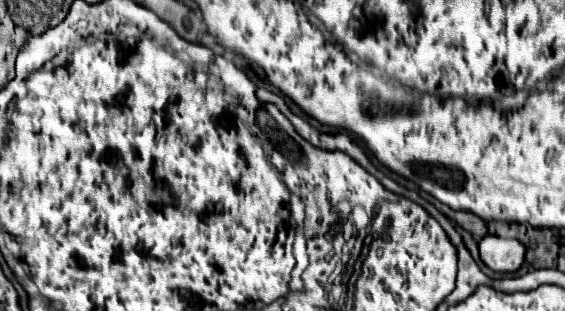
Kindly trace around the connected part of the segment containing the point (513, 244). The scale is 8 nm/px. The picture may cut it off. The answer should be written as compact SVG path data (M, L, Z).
M485 236L479 242L481 260L493 272L517 272L525 260L525 246L519 240Z

